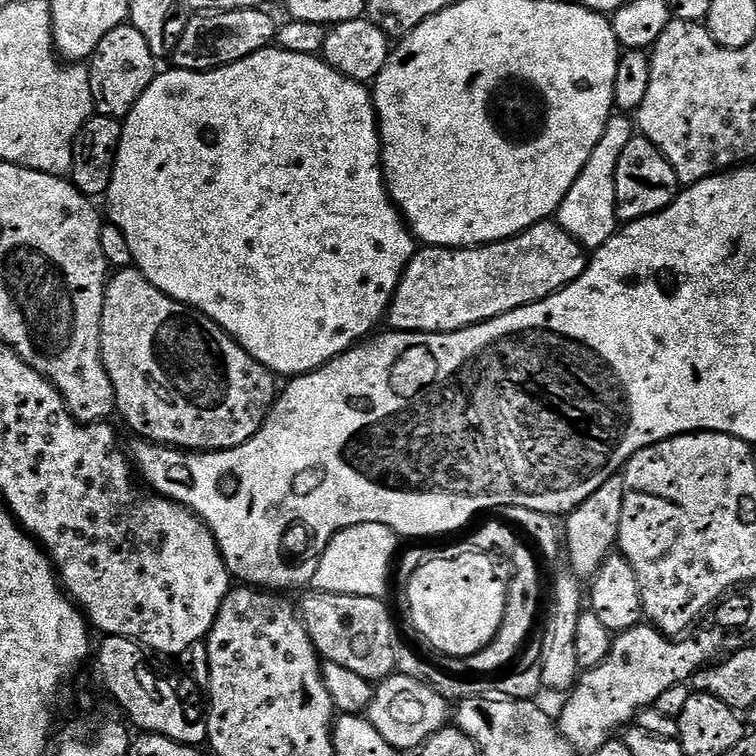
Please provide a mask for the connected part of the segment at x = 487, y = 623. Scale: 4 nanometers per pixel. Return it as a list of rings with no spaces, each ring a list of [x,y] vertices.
[[[464,552],[461,556],[440,556],[437,560],[428,560],[425,564],[420,564],[412,572],[412,577],[408,580],[408,616],[412,619],[412,624],[416,627],[416,632],[429,644],[432,648],[440,651],[441,657],[446,656],[473,656],[478,654],[478,650],[482,650],[490,643],[498,634],[498,630],[502,626],[502,618],[506,610],[506,602],[508,601],[508,580],[500,577],[500,572],[496,569],[496,564],[487,556],[489,553],[484,552]]]

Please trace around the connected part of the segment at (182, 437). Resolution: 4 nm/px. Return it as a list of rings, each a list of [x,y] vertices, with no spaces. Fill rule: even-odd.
[[[135,266],[122,268],[111,273],[108,285],[104,291],[104,305],[102,306],[102,330],[100,331],[100,349],[102,362],[106,366],[106,374],[110,374],[110,382],[114,386],[116,412],[137,433],[154,444],[162,444],[169,448],[179,448],[190,452],[224,452],[228,448],[237,448],[246,443],[264,424],[264,420],[272,411],[278,395],[277,377],[262,362],[255,360],[240,343],[230,334],[222,331],[215,322],[206,318],[198,310],[162,294],[158,286],[154,286]]]

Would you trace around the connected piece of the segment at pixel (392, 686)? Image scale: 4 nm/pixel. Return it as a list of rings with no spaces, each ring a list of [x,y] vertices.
[[[393,674],[375,685],[366,715],[368,721],[374,726],[374,730],[378,730],[378,734],[382,734],[382,738],[386,738],[386,742],[390,742],[390,746],[394,746],[404,753],[410,751],[411,748],[412,751],[419,749],[420,744],[426,742],[426,738],[430,738],[430,734],[434,734],[434,730],[445,728],[450,720],[450,702],[442,694],[438,694],[430,686],[426,686],[414,678]]]

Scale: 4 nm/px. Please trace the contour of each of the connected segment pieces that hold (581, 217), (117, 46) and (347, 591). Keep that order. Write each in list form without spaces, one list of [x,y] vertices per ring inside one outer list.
[[[628,114],[609,116],[602,130],[602,138],[598,138],[598,146],[590,154],[586,166],[578,174],[574,186],[566,194],[566,198],[558,209],[558,222],[585,249],[595,250],[605,244],[618,231],[616,214],[616,171],[618,158],[622,158],[622,150],[632,141],[634,120]]]
[[[125,22],[110,30],[110,34],[106,34],[102,42],[98,42],[98,50],[94,50],[87,65],[95,115],[117,118],[127,116],[134,102],[142,98],[150,82],[158,75],[156,64],[158,57],[150,50],[150,42],[146,42],[146,38],[142,38],[142,34],[138,34],[138,30],[131,23]]]
[[[359,524],[334,534],[334,538],[320,555],[318,570],[314,574],[311,587],[318,592],[343,596],[387,597],[388,575],[392,572],[396,543],[396,532],[381,524]]]

